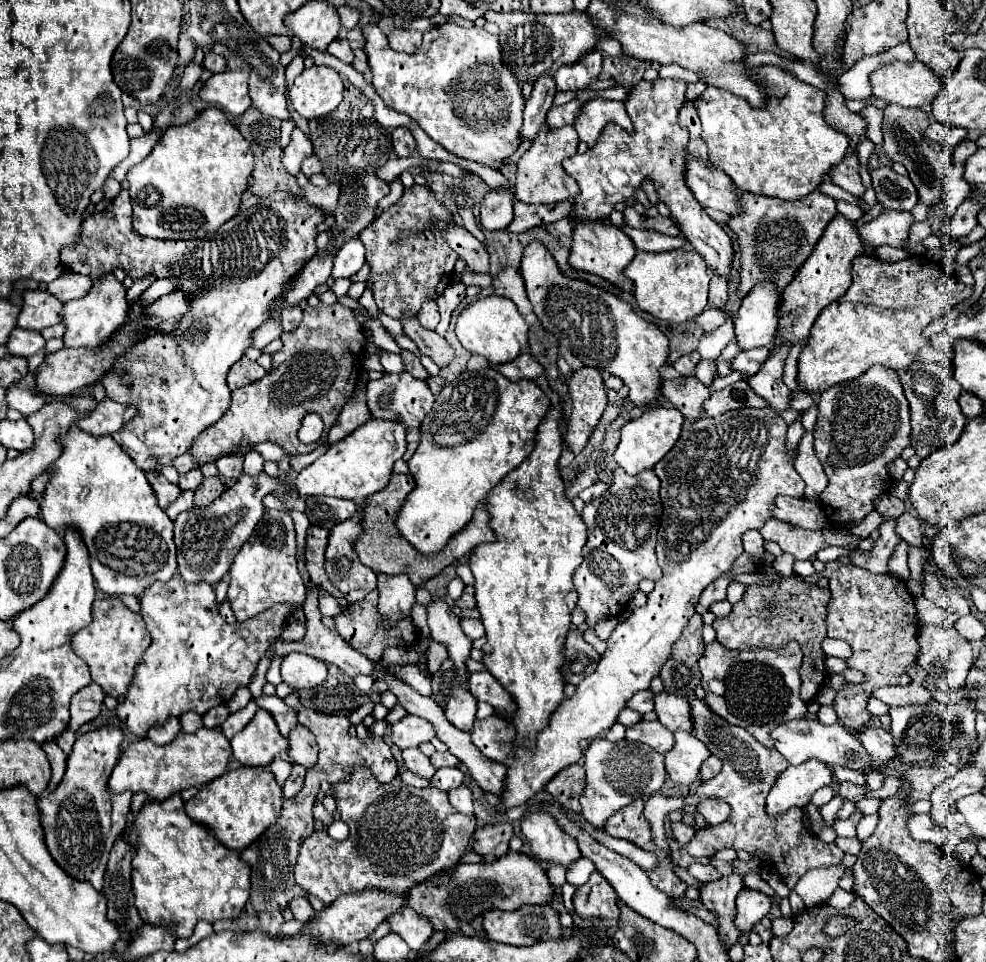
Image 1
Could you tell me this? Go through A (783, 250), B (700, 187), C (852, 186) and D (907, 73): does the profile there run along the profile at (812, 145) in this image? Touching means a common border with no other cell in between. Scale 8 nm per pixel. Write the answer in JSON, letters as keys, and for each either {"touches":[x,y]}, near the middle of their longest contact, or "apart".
{"A":{"touches":[777,197]},"B":{"touches":[729,177]},"C":{"touches":[837,164]},"D":"apart"}

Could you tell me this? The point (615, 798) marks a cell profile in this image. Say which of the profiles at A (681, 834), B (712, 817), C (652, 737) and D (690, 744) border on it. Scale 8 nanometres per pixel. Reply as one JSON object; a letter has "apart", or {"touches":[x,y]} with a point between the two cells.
{"A":"apart","B":"apart","C":{"touches":[645,744]},"D":{"touches":[664,765]}}

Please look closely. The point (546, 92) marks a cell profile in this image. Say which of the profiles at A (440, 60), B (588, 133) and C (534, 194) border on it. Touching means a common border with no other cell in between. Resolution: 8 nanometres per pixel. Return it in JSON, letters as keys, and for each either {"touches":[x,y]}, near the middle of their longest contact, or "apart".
{"A":{"touches":[522,121]},"B":"apart","C":{"touches":[538,133]}}

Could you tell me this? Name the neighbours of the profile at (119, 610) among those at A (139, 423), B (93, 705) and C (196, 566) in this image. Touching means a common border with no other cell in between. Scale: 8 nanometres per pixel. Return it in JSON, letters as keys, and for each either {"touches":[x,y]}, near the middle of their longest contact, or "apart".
{"A":"apart","B":{"touches":[100,686]},"C":"apart"}

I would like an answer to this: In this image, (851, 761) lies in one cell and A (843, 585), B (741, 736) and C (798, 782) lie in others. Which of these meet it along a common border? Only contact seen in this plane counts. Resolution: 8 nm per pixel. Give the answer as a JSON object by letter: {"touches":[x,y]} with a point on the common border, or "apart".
{"A":{"touches":[846,729]},"B":{"touches":[781,755]},"C":{"touches":[809,760]}}

